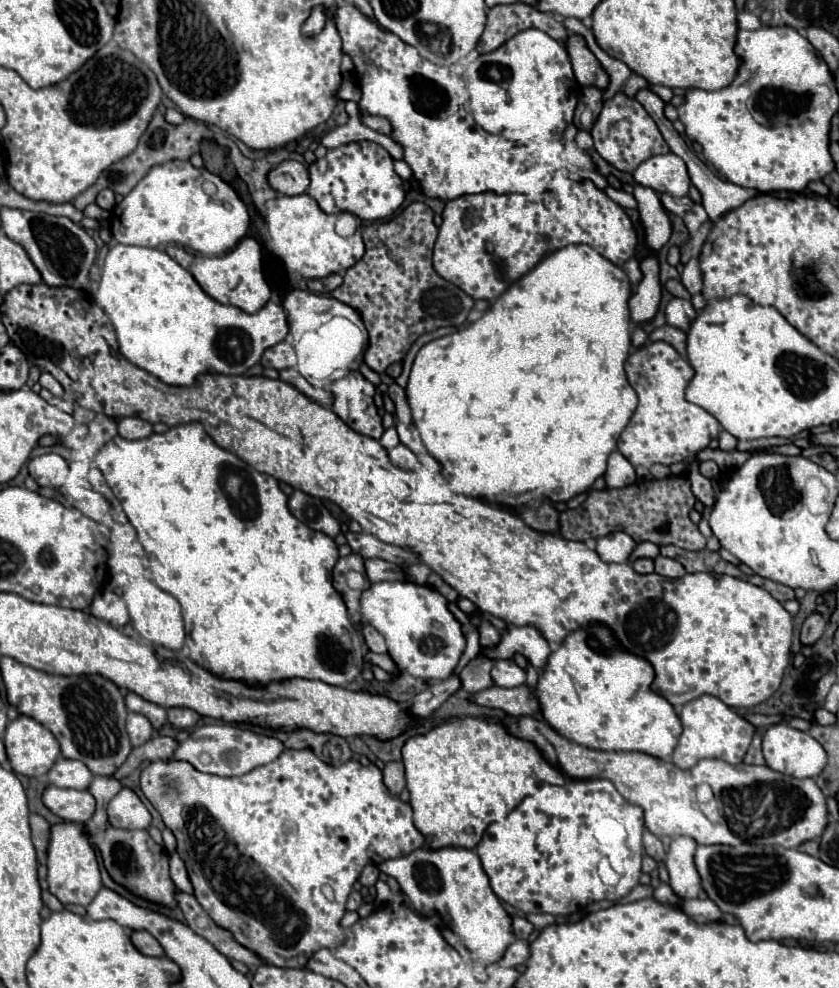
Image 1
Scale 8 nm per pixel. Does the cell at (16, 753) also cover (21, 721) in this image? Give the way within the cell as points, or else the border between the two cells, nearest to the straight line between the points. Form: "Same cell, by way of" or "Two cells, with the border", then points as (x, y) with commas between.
Same cell, by way of (19, 737)

